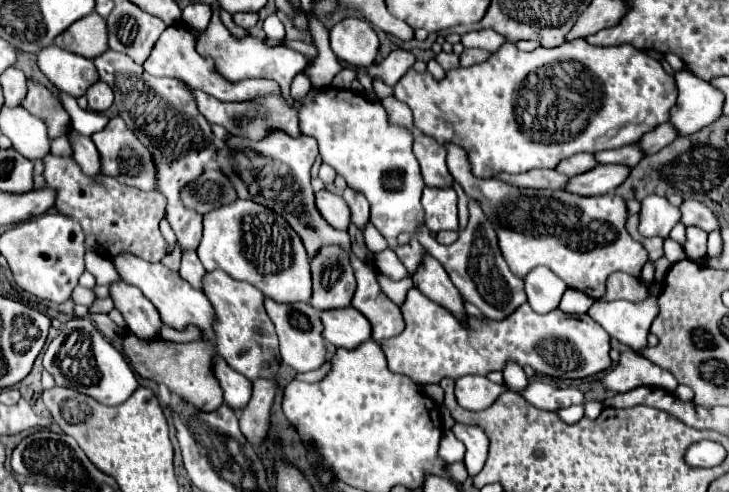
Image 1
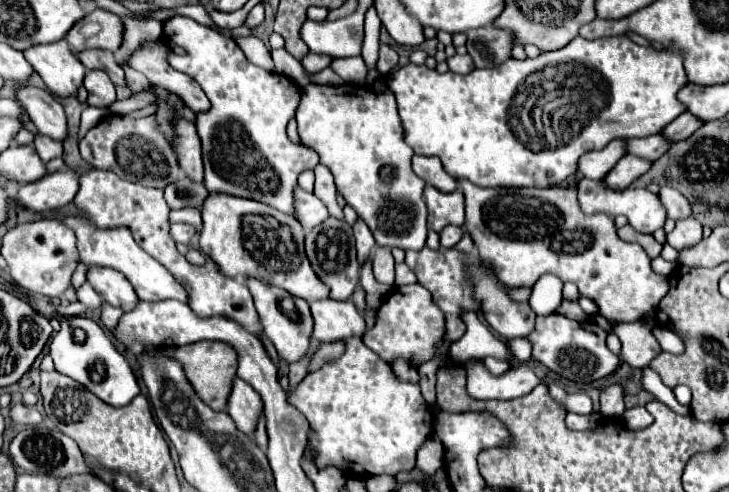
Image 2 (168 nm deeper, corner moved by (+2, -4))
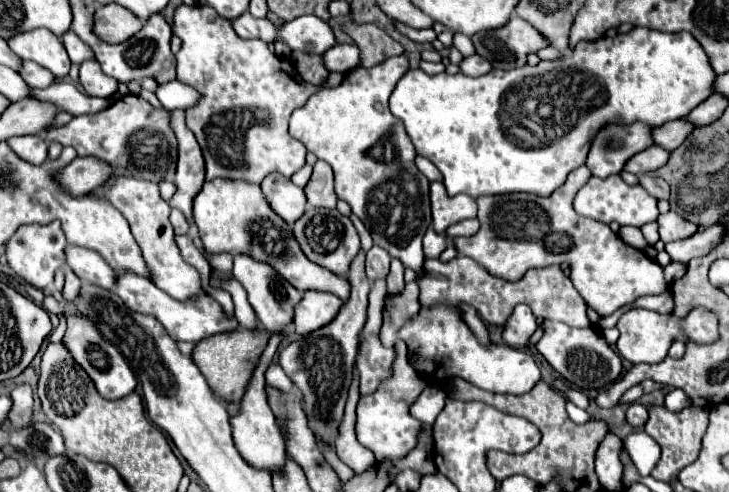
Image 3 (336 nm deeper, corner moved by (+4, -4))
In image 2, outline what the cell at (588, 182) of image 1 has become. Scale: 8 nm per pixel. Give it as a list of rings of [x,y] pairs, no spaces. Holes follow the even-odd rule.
[[[625,155],[617,167],[613,167],[605,177],[603,177],[603,185],[609,189],[625,189],[629,187],[635,179],[639,179],[647,169],[651,167],[649,161],[645,159],[637,159],[631,155]]]

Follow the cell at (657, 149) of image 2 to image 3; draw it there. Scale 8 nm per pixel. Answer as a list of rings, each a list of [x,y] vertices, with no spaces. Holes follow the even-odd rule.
[[[675,119],[675,121],[663,123],[661,127],[655,127],[653,135],[657,145],[667,147],[669,151],[675,151],[691,131],[693,131],[693,125],[687,119]]]

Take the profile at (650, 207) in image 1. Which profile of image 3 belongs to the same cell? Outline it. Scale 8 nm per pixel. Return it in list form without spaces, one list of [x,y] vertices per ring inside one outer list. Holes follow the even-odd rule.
[[[609,175],[607,179],[591,177],[577,193],[575,197],[575,211],[583,217],[611,223],[617,221],[619,225],[635,225],[641,227],[645,223],[651,223],[657,219],[657,199],[651,197],[647,191],[643,191],[641,185],[627,185],[619,175]]]

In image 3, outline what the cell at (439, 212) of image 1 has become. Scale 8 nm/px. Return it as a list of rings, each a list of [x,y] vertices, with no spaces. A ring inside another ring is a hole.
[[[431,183],[431,211],[433,211],[433,229],[445,233],[449,225],[455,225],[477,215],[477,203],[469,195],[449,197],[443,183]]]

